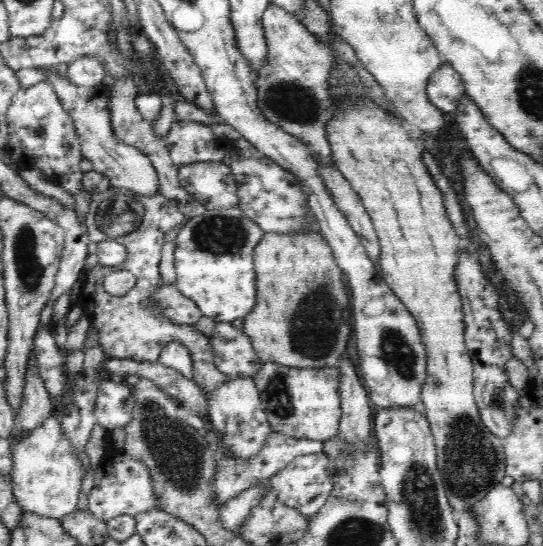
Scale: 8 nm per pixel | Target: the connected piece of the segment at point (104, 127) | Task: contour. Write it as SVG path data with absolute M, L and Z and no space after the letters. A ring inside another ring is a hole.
M42 67L46 80L53 86L63 109L73 120L82 151L82 156L92 163L92 170L109 178L112 191L125 188L137 195L153 196L159 193L158 173L152 161L135 146L126 146L115 138L111 128L109 113L110 89L105 84L90 87L79 87L71 83L65 75L58 74L54 67Z

